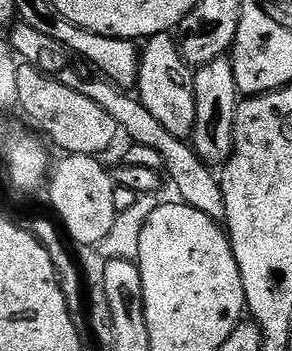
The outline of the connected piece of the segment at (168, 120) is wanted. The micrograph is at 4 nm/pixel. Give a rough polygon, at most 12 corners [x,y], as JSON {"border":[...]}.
{"border":[[172,33],[141,50],[136,93],[171,132],[196,120],[194,71]]}

